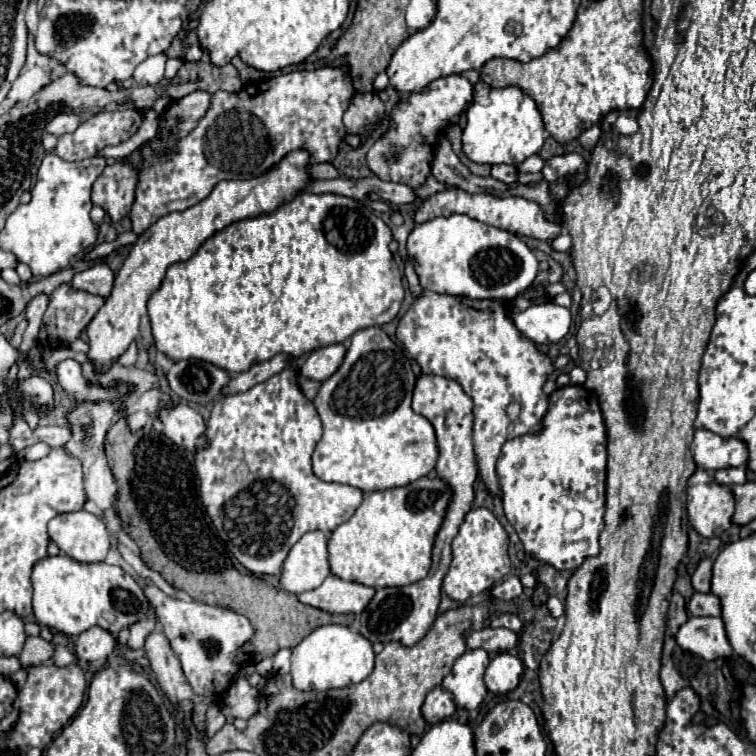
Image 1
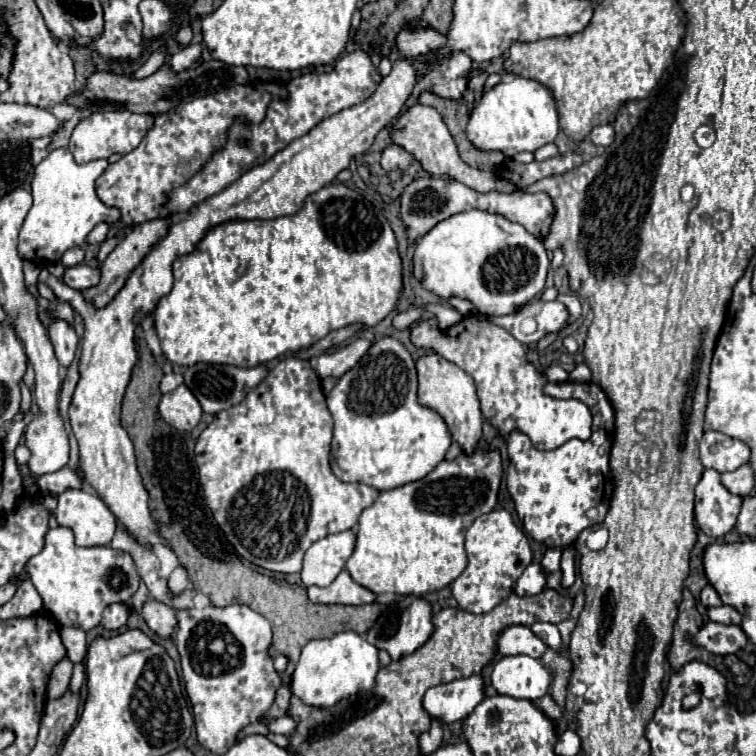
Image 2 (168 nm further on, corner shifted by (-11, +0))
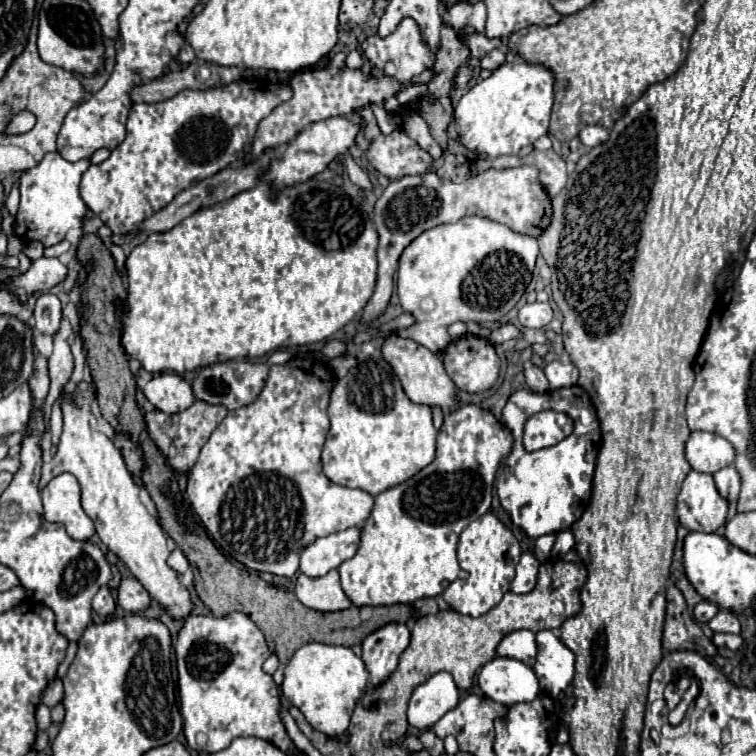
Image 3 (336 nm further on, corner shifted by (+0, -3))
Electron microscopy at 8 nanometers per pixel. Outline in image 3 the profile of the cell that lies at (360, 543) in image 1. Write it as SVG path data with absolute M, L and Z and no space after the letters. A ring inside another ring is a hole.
M460 405L444 417L444 425L438 431L436 459L418 471L408 481L386 489L376 497L372 515L362 527L362 541L356 555L344 561L338 571L342 579L342 589L352 601L352 605L396 605L414 603L416 599L440 595L452 581L466 579L466 571L458 565L456 545L462 529L466 529L474 519L490 509L492 483L502 459L510 453L514 437L508 427L504 427L490 409L478 405Z

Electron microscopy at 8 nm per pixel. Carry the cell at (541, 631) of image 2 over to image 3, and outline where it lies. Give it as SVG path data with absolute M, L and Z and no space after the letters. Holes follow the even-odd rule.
M538 631L536 643L538 659L534 671L540 681L542 693L558 697L558 693L566 689L574 677L574 655L552 631ZM566 669L570 669L570 673L564 673Z

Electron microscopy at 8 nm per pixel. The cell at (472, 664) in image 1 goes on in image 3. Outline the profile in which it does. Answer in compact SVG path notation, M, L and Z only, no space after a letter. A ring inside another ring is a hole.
M436 673L416 687L408 705L408 723L418 729L432 727L458 703L458 687L448 673Z

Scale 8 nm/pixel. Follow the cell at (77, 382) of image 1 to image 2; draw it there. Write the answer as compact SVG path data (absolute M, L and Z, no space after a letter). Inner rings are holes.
M55 320L55 322L51 322L49 332L51 332L51 342L53 342L55 356L57 356L59 364L63 368L69 368L73 358L75 358L77 344L79 344L79 338L77 338L75 330L67 322Z

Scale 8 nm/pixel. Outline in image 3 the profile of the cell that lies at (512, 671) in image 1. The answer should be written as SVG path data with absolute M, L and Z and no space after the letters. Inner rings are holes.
M494 657L482 665L478 673L478 687L488 699L508 707L516 703L530 703L540 691L532 667L510 657Z

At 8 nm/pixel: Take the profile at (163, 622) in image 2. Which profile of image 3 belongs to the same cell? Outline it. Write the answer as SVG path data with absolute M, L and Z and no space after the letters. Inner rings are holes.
M122 577L118 585L118 605L128 613L138 613L150 605L150 595L138 579Z

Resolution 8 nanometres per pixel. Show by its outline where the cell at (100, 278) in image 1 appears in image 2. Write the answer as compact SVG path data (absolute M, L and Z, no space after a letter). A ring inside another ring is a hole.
M79 264L79 266L71 266L65 270L65 284L69 284L75 290L87 290L97 286L101 280L101 270L99 268L91 268L87 264Z

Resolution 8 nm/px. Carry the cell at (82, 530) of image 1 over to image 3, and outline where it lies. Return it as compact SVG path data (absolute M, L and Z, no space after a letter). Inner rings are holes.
M72 473L56 475L42 489L44 517L50 523L62 523L72 539L86 541L94 535L94 523L80 505L80 485Z

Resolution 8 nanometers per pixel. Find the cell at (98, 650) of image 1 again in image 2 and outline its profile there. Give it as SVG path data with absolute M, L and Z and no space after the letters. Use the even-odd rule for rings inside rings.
M111 604L111 608L107 608L107 612L103 614L101 626L109 632L115 632L127 624L127 618L129 618L129 610L123 608L123 604Z

